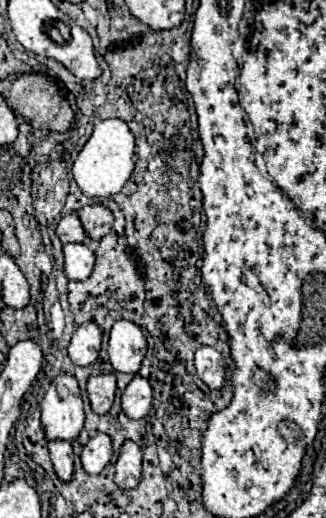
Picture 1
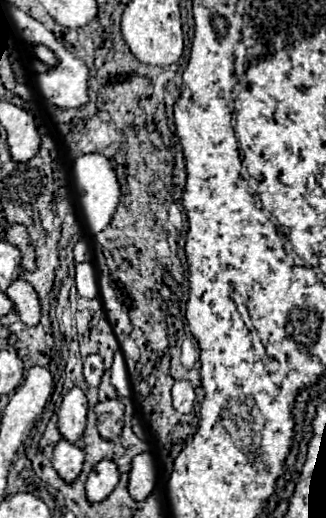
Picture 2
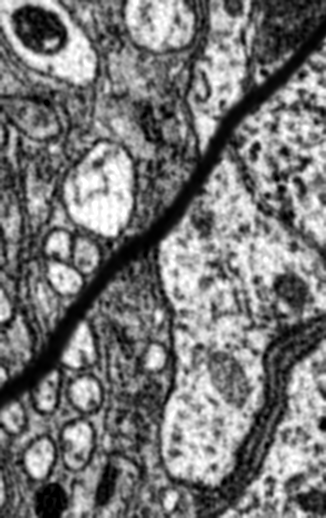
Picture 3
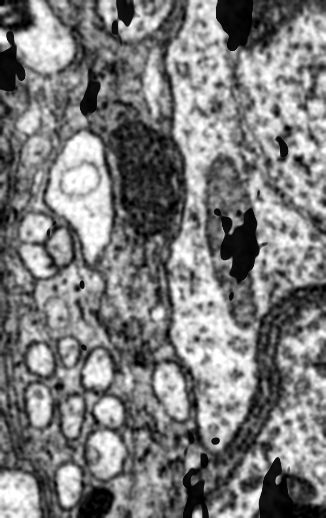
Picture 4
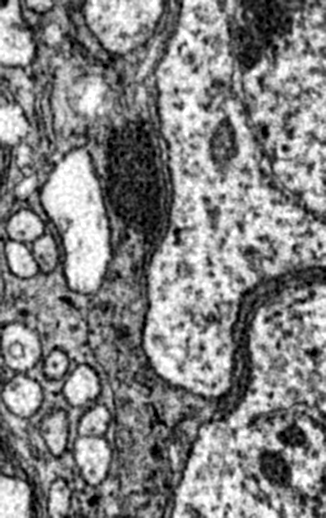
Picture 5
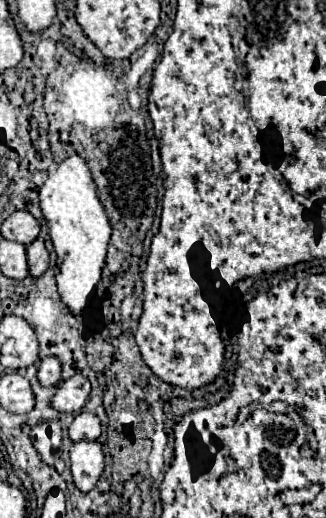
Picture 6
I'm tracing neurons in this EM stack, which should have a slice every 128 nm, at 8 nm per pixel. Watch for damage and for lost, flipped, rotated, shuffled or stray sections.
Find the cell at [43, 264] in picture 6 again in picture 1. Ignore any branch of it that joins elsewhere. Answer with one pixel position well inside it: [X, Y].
[97, 220]

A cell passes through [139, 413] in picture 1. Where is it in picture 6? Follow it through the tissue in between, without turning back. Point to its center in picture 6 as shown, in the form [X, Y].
[87, 427]

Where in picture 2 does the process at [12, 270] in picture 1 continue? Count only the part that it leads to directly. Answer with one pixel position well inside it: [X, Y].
[28, 304]

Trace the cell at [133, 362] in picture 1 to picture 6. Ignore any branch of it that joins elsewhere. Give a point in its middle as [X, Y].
[72, 395]

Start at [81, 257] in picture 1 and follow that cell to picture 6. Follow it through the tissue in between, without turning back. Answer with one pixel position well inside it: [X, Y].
[12, 260]

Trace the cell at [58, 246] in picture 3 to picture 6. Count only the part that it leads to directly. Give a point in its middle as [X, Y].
[20, 226]

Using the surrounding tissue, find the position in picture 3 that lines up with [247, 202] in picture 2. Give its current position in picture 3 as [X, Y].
[226, 162]

